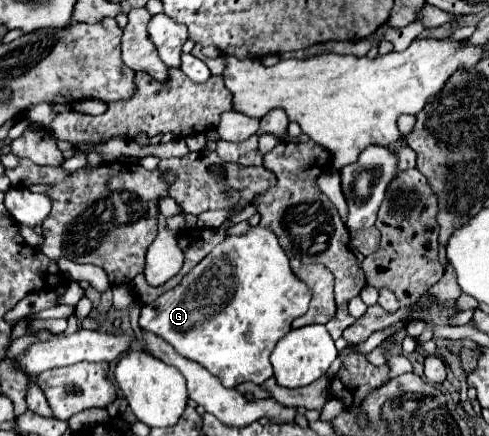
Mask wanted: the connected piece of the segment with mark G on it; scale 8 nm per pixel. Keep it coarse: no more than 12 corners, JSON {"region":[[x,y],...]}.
{"region":[[273,230],[227,236],[139,328],[225,388],[307,312]]}

